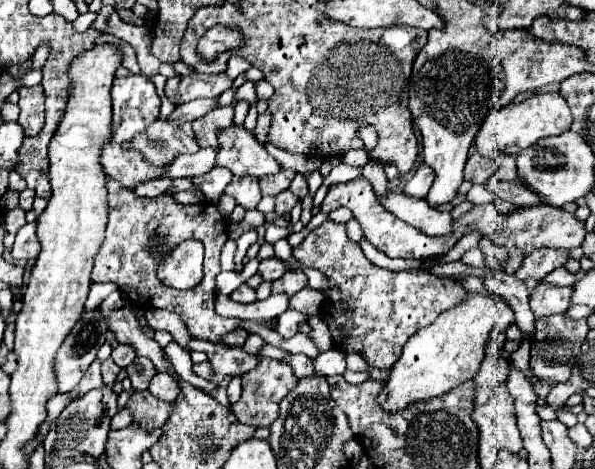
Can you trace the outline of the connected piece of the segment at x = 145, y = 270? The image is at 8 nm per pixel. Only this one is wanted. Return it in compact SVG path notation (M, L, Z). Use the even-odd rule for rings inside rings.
M107 179L107 191L109 191L109 223L107 223L107 235L105 241L95 255L95 267L91 273L93 283L115 283L125 299L127 305L137 309L167 309L181 317L187 331L195 339L205 339L211 343L223 343L223 335L245 329L247 333L257 333L265 339L265 343L271 343L275 347L281 347L287 353L303 353L311 359L319 355L317 347L311 339L307 339L305 333L297 333L291 339L281 339L277 331L269 329L263 323L255 321L241 321L241 319L225 319L215 313L215 277L221 271L219 269L219 255L227 241L227 223L223 215L217 211L213 203L197 203L197 205L179 205L171 195L159 195L153 199L141 199L133 195L131 189L123 187L115 179ZM187 239L197 239L205 247L205 271L203 281L197 287L188 290L169 289L163 283L157 283L155 275L155 257L153 249L157 249L157 255L167 255L177 247L179 243Z

